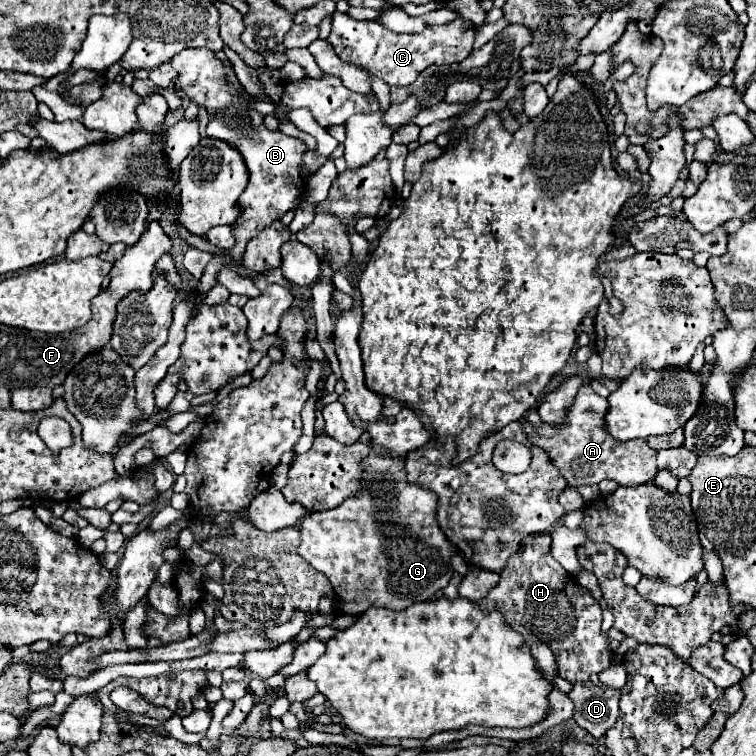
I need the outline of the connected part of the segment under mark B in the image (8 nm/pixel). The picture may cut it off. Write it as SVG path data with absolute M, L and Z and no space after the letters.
M184 49L170 59L170 65L178 71L178 85L182 87L182 91L194 103L208 109L210 123L206 127L206 135L226 139L226 141L230 141L230 145L240 149L242 157L246 157L246 167L250 171L248 187L244 189L244 193L238 199L238 205L242 207L242 215L234 223L236 245L222 257L214 257L208 263L204 275L200 277L200 281L196 285L198 293L206 295L208 289L212 289L216 283L218 269L224 269L222 261L226 261L226 257L234 257L240 263L246 243L254 235L258 235L266 225L270 225L276 219L282 219L284 213L288 213L290 209L294 209L300 203L302 193L304 193L304 179L300 177L298 167L302 163L302 153L306 151L306 143L296 137L288 137L280 131L276 131L276 133L268 131L262 123L264 115L254 111L250 107L250 103L246 99L242 99L242 95L232 85L228 85L222 61L216 59L210 49Z

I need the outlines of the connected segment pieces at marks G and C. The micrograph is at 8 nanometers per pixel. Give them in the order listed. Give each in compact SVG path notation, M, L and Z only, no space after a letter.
M370 453L370 459L362 461L362 467L364 487L358 497L346 499L342 505L330 511L310 513L296 523L302 531L302 543L298 547L298 553L314 569L322 571L330 579L334 593L340 601L340 609L352 617L358 617L372 605L400 611L412 603L426 601L442 591L454 573L450 567L454 545L450 545L450 541L436 523L438 497L406 481L404 461L394 461L388 457L378 457L378 453Z
M334 11L332 15L332 31L328 43L334 47L336 55L342 61L354 61L366 67L372 75L384 79L388 85L410 85L416 81L418 73L430 65L450 65L464 61L474 43L474 23L466 19L454 19L446 25L430 27L416 35L396 35L384 29L378 21L358 21L348 13Z

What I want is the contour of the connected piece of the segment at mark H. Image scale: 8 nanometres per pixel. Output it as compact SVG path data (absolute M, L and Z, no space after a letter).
M526 535L522 539L522 545L514 557L510 557L508 565L500 571L500 581L496 587L488 591L488 595L480 601L482 609L500 609L504 613L506 621L516 621L524 625L532 635L536 635L538 641L546 643L558 661L558 673L562 679L568 679L570 683L578 681L588 681L592 673L600 673L610 667L610 649L608 641L604 639L600 625L602 625L602 609L598 601L584 589L580 587L570 573L562 569L562 565L552 557L550 553L550 535Z

